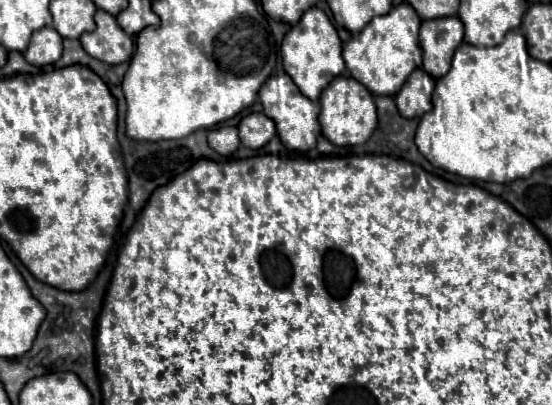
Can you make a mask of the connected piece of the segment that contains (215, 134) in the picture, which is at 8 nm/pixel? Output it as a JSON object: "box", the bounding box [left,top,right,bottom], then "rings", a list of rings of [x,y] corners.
{"box":[208,126,240,156],"rings":[[[220,126],[220,128],[212,128],[208,132],[208,144],[222,156],[230,156],[238,150],[240,146],[240,138],[238,138],[238,130],[234,126]]]}

